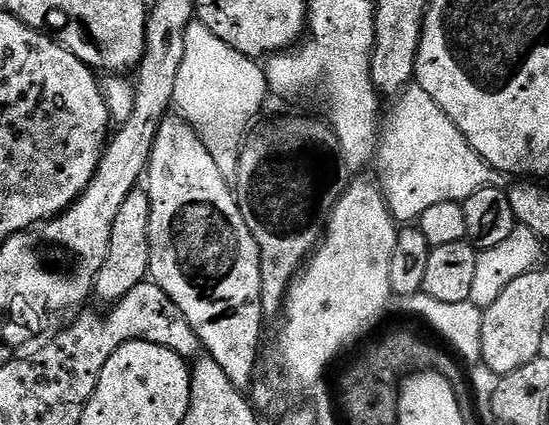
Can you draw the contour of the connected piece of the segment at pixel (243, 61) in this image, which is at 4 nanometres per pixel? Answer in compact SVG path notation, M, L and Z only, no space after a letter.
M199 21L187 29L187 49L183 53L183 65L179 65L179 78L175 81L175 97L173 107L176 114L190 123L200 132L200 137L205 143L207 153L215 157L215 165L219 165L219 173L233 181L237 178L237 166L241 160L243 142L240 135L249 127L249 122L261 111L265 98L270 98L271 92L267 85L264 66L258 60L239 53L239 49L231 49L227 41L219 41L207 25Z

